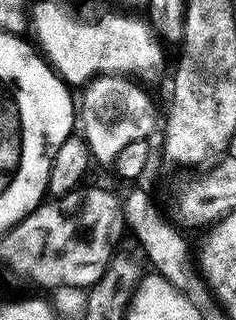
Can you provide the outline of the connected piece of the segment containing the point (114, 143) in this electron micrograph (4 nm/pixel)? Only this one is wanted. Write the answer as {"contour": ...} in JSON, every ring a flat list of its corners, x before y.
{"contour":[[104,73,84,84,81,99,79,95,81,131,96,162,111,165,124,146,148,138,155,127,155,113,144,89,136,87,129,79,132,78,121,73]]}

